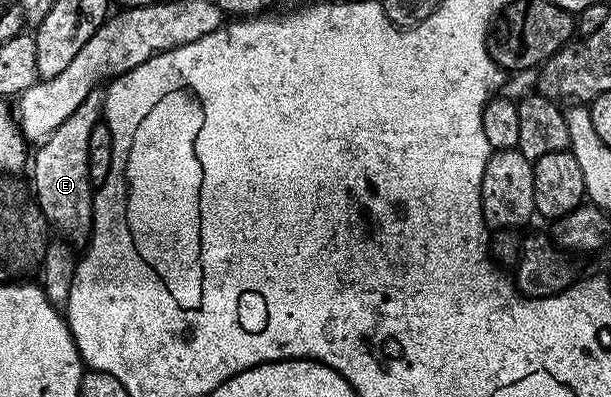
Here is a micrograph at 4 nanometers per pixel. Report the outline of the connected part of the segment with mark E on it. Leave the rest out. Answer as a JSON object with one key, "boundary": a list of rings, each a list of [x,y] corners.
{"boundary":[[[95,90],[76,106],[76,111],[68,114],[60,126],[43,142],[37,145],[35,154],[32,156],[32,168],[34,164],[34,180],[32,179],[32,191],[35,200],[42,207],[42,213],[46,221],[50,223],[51,229],[67,244],[85,246],[90,242],[90,233],[94,231],[94,193],[95,185],[90,182],[90,171],[88,170],[88,142],[92,138],[92,130],[100,122],[102,116],[102,101],[104,99],[101,91]]]}

